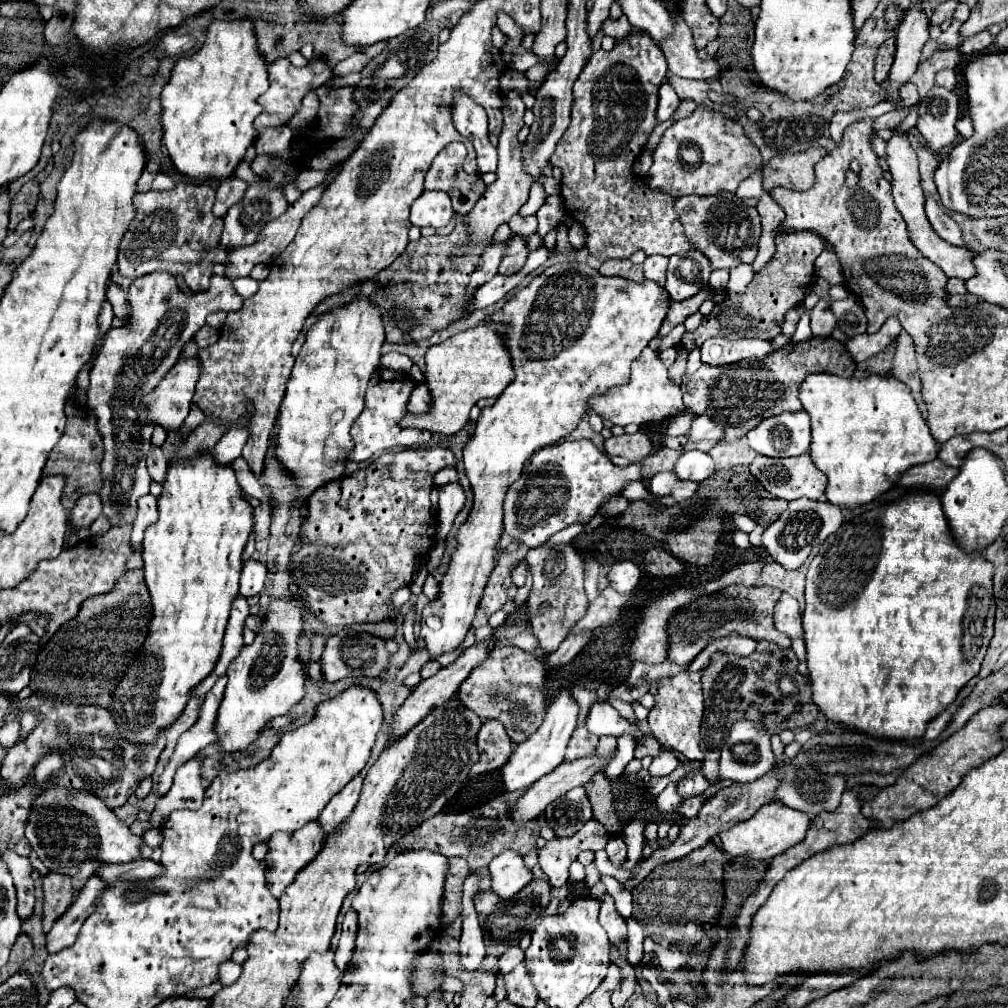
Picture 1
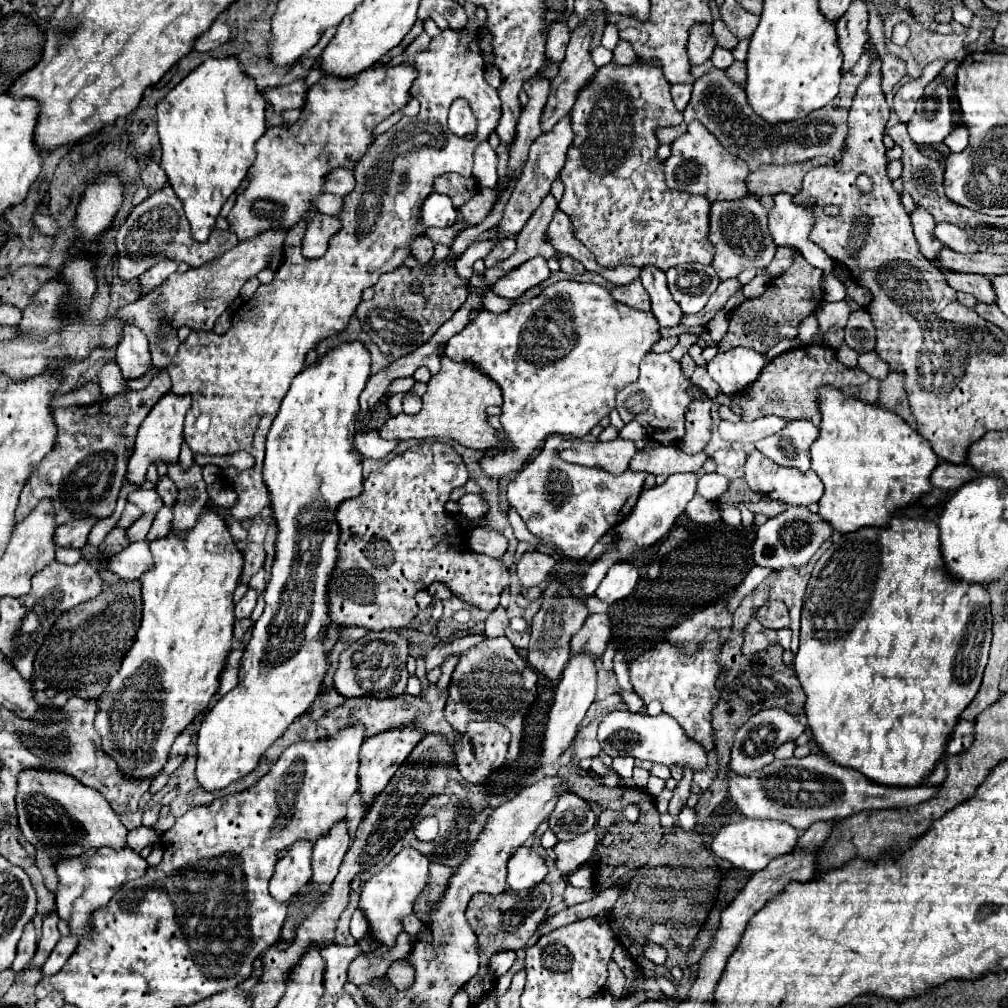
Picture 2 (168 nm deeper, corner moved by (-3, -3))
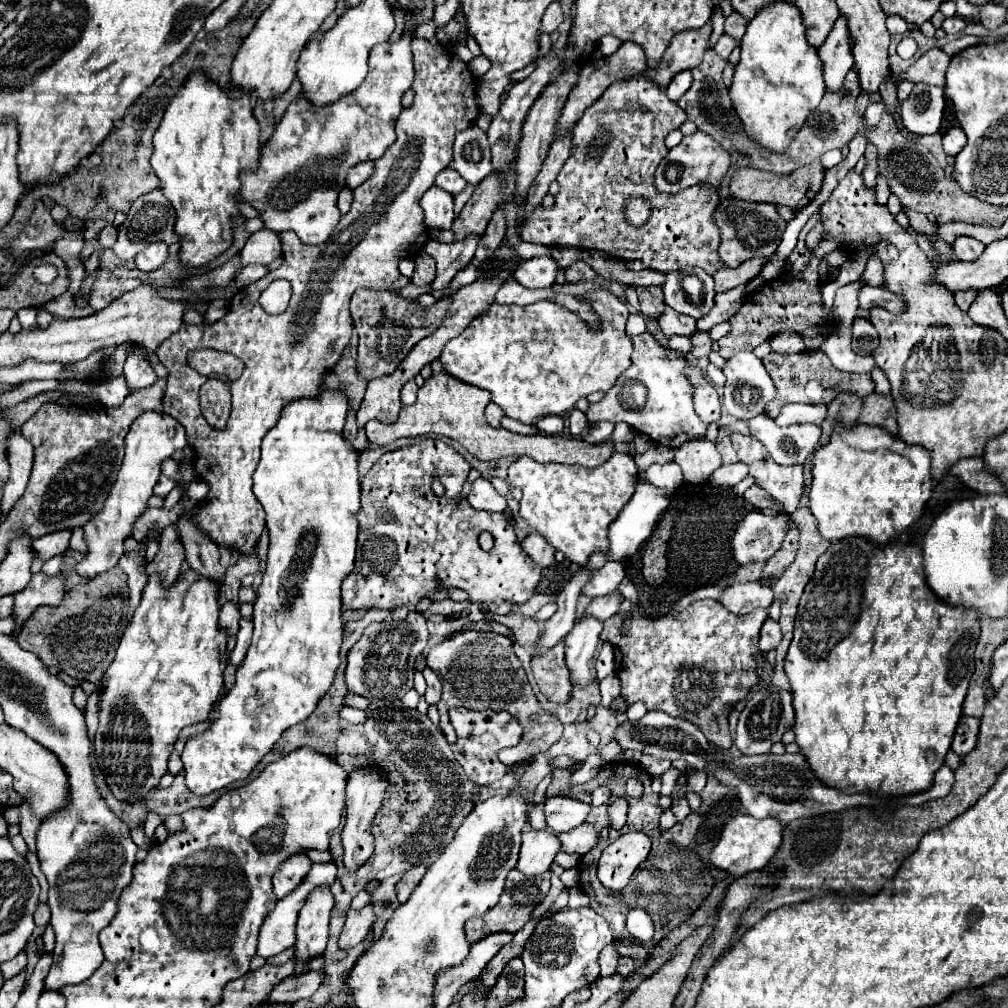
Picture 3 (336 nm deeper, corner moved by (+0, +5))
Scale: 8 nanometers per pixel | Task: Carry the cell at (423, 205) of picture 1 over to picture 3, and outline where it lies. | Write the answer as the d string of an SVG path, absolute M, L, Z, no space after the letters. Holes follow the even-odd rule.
M431 186L423 198L421 208L425 210L425 224L427 228L451 228L451 222L455 218L453 214L453 196L437 186Z

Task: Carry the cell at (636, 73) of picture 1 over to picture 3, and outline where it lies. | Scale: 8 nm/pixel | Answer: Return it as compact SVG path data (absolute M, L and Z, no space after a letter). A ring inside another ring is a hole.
M637 74L613 82L601 94L601 98L595 100L583 112L583 116L573 128L571 156L563 164L563 170L557 178L561 190L555 196L555 206L551 210L545 210L542 206L536 208L519 230L521 240L543 246L575 246L581 250L599 250L619 260L641 260L645 262L645 268L657 272L677 270L683 268L685 264L705 268L705 272L709 274L717 272L723 266L721 258L717 256L719 228L713 222L713 210L719 204L719 194L705 184L696 184L679 194L663 194L657 192L655 186L657 162L661 162L667 156L663 140L671 130L679 128L685 120L687 120L685 110L679 108L673 100L669 100L665 88L661 88L647 76ZM631 196L641 196L651 204L649 222L643 226L631 226L625 218L625 206Z

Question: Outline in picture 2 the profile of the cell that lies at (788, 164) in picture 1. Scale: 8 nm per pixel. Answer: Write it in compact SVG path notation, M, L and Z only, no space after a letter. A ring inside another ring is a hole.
M808 160L802 164L792 164L792 166L778 166L778 164L764 164L756 172L748 174L746 188L748 194L760 196L774 196L778 192L786 192L790 196L800 194L802 188L802 178L808 170L812 170L818 164L818 160Z

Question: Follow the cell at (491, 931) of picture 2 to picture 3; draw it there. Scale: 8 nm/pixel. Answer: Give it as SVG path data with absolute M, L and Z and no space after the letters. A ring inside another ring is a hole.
M511 870L509 876L507 876L505 890L503 890L499 902L489 912L485 912L483 916L469 918L465 922L465 934L467 934L469 944L475 944L475 942L483 940L485 936L497 934L497 932L515 934L531 918L531 912L535 910L535 906L539 906L545 900L547 892L549 892L549 872L545 872L541 876L525 876L525 874L517 872L517 870Z

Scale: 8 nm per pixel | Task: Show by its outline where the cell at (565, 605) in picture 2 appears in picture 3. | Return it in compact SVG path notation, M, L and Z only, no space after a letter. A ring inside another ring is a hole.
M557 642L553 648L543 650L535 644L533 656L531 656L531 668L533 676L541 688L541 692L551 702L567 702L571 696L571 684L569 684L569 670L565 668L565 642Z

